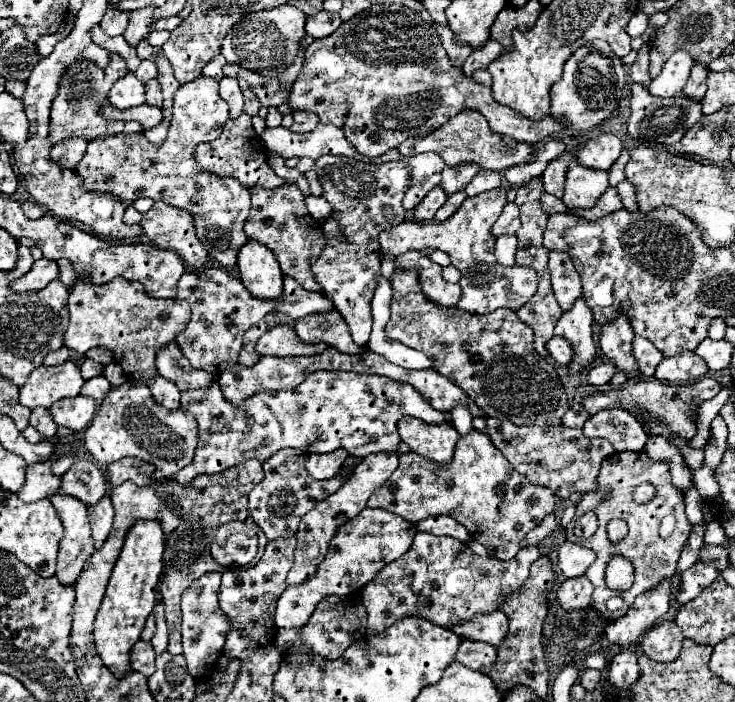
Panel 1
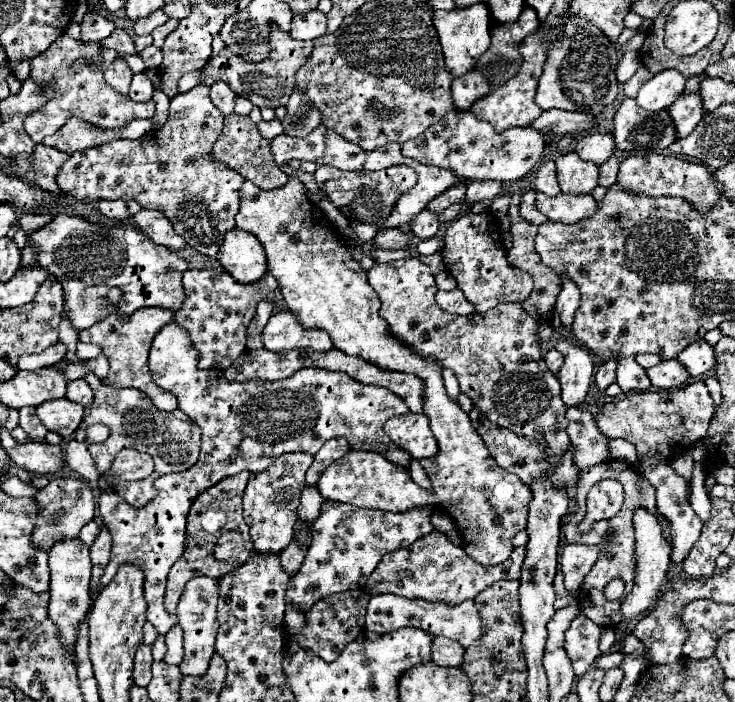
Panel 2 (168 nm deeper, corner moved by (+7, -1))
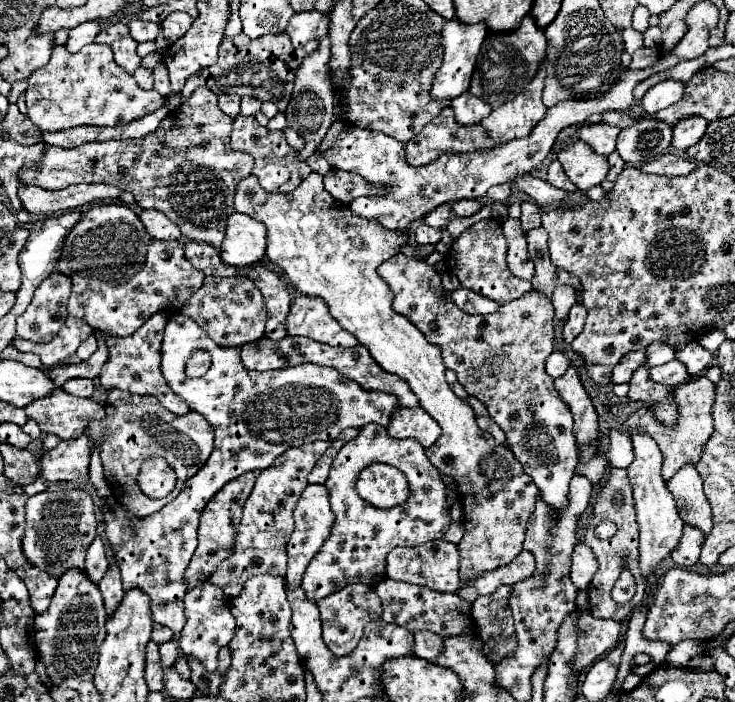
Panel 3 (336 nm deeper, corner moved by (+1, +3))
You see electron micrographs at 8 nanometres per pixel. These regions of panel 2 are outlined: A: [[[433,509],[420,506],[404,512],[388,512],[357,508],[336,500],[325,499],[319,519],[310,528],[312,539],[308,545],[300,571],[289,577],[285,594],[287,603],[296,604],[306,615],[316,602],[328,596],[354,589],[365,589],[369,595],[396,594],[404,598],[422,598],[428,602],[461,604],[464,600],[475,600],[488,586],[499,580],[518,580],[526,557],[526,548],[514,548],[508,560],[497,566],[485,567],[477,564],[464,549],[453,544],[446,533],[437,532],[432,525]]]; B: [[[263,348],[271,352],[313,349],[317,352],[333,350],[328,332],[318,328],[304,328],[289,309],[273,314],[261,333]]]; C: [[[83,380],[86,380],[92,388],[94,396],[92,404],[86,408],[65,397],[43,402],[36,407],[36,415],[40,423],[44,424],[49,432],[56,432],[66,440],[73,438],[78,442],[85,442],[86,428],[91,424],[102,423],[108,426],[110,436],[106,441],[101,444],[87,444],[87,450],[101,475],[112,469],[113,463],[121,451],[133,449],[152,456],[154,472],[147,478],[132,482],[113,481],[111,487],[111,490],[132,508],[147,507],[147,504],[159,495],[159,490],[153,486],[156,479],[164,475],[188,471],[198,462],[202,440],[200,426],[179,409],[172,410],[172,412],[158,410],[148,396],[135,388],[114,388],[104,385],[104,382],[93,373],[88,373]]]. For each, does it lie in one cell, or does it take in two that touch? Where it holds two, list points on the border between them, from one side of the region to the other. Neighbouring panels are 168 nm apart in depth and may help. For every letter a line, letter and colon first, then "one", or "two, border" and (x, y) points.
A: two, border (434, 531), (418, 538), (408, 546), (399, 547), (385, 554), (367, 578), (365, 588)
B: one
C: two, border (86, 408), (79, 423), (72, 437)

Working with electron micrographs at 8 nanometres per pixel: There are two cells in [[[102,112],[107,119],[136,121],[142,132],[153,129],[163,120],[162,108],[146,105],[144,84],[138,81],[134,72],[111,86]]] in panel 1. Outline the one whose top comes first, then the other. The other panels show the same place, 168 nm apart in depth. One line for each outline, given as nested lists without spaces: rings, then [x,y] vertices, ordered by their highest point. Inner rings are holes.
[[[130,72],[111,86],[108,100],[111,106],[121,111],[146,104],[144,84],[138,81],[134,72]]]
[[[107,100],[102,107],[102,112],[103,117],[107,119],[136,121],[142,128],[142,132],[153,129],[163,120],[162,108],[146,104],[121,111],[119,108],[111,106]]]

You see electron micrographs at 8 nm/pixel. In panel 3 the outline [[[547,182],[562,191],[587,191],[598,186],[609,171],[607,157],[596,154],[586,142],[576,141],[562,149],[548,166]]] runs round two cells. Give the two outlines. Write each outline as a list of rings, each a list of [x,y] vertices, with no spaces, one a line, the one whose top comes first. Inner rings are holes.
[[[579,139],[562,149],[557,159],[578,190],[587,191],[598,186],[609,171],[607,157],[596,154],[586,142]]]
[[[554,160],[549,166],[548,166],[548,179],[547,182],[551,184],[551,186],[555,186],[558,189],[561,189],[562,191],[568,191],[573,192],[576,190],[576,186],[568,176],[564,173],[564,169],[562,168],[560,162],[557,160]]]

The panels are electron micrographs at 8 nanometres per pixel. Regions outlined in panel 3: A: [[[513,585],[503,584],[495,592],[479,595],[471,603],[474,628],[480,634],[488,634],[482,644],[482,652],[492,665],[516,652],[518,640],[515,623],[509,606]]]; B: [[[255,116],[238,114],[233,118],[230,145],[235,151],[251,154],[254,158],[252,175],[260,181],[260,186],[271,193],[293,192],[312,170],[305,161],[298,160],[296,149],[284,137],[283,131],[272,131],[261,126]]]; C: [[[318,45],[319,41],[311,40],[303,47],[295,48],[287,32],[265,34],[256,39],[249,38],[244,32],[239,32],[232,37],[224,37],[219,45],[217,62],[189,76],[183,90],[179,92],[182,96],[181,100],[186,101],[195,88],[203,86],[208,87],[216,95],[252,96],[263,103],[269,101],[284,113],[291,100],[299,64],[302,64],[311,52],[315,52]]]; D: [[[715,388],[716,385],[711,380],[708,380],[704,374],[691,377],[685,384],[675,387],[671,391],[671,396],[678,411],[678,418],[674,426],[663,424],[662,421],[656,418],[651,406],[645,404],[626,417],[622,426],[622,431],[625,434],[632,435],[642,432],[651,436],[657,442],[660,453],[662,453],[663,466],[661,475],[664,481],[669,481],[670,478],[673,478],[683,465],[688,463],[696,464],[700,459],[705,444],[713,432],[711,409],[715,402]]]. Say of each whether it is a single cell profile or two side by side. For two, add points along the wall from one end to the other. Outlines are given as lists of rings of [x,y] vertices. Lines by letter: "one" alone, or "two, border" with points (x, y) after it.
A: one
B: one
C: one
D: one

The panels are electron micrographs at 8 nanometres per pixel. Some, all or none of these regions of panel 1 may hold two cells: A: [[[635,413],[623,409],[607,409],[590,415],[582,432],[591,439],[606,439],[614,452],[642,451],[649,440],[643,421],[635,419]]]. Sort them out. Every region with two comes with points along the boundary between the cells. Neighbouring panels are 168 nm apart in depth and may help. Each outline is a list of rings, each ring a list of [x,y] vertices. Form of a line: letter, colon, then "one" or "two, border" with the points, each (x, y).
A: one

